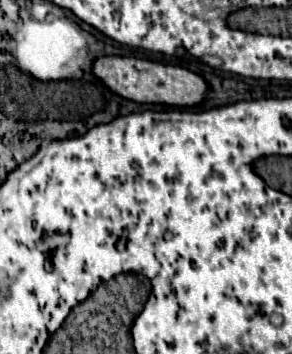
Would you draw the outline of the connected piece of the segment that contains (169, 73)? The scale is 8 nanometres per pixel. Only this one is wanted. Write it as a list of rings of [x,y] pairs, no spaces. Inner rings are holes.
[[[104,56],[94,62],[94,74],[118,96],[140,104],[166,104],[166,106],[196,106],[204,100],[210,86],[206,80],[186,68],[140,60],[132,56]]]

